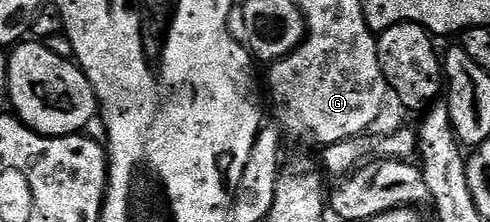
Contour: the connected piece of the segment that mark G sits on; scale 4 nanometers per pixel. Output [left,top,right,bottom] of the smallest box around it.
[267,56,389,147]

